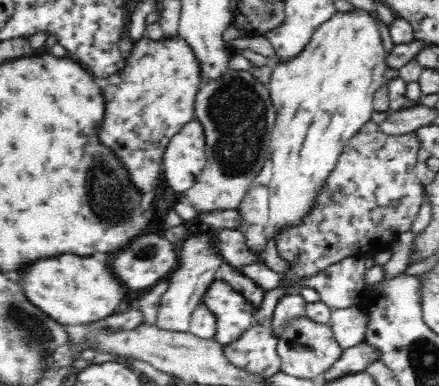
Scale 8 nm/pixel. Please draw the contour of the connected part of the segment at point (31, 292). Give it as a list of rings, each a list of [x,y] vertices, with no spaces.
[[[76,255],[44,259],[44,263],[36,263],[36,267],[32,267],[24,279],[18,279],[18,283],[24,287],[24,291],[28,291],[28,299],[32,299],[36,307],[40,307],[64,327],[81,327],[84,323],[100,321],[116,313],[129,290],[123,283],[116,283],[116,277],[112,271],[108,271],[106,263],[96,261],[94,257],[76,259]]]

